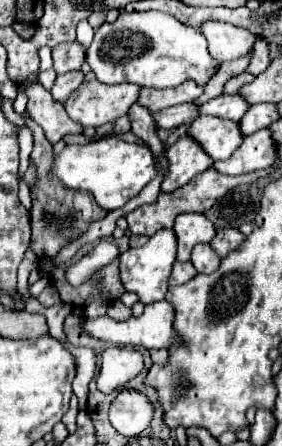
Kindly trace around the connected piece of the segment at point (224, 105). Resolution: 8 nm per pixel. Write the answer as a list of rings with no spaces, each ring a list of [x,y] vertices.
[[[233,94],[233,96],[217,96],[217,98],[201,104],[199,114],[227,118],[227,120],[237,122],[247,112],[247,108],[249,108],[247,102],[243,102],[243,98],[237,98],[237,94]]]

